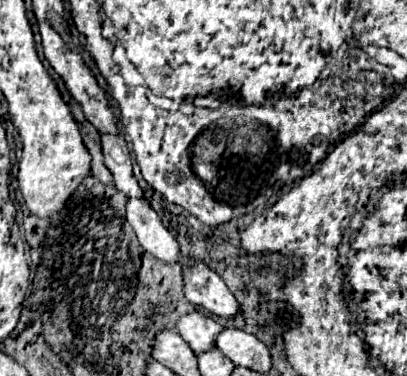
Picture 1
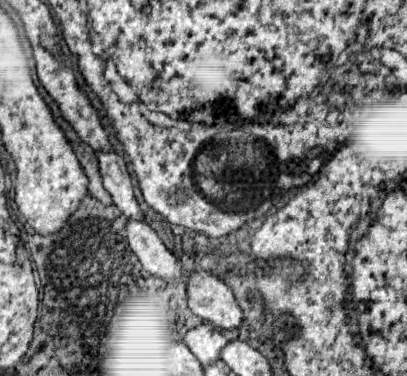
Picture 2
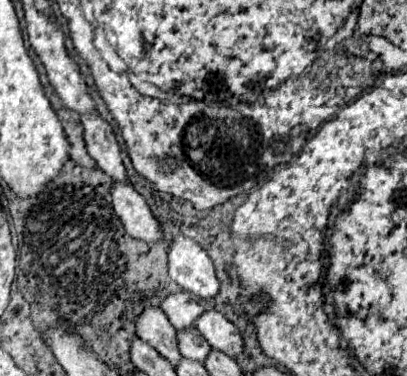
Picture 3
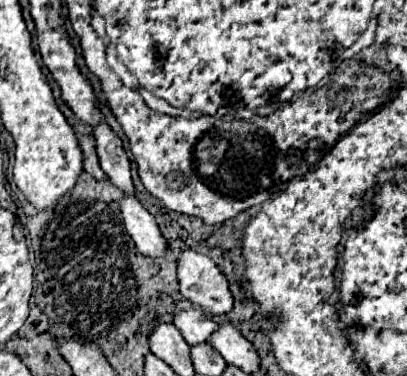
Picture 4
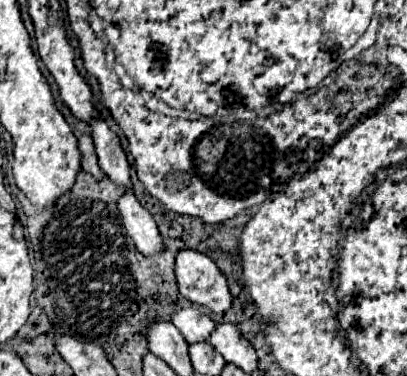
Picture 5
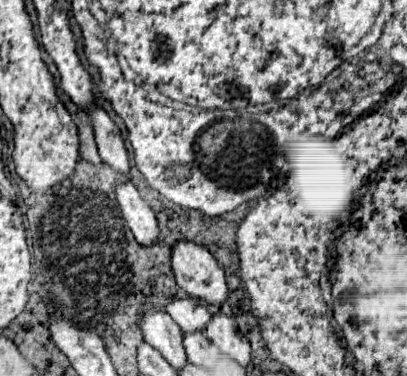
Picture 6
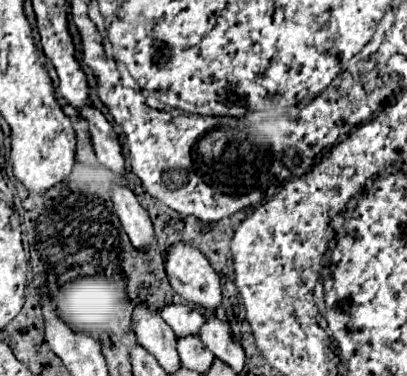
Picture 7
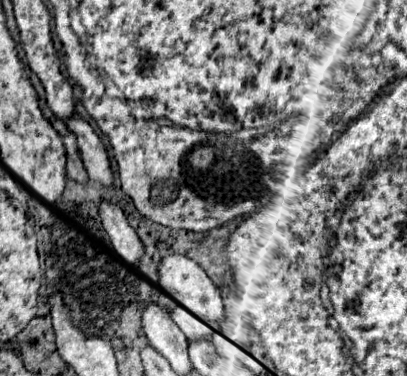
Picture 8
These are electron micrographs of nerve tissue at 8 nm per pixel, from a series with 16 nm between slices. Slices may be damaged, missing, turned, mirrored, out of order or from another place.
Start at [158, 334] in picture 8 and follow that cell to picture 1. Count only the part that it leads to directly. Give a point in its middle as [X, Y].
[169, 350]

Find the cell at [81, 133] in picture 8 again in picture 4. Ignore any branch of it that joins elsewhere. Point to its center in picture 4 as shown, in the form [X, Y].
[110, 151]

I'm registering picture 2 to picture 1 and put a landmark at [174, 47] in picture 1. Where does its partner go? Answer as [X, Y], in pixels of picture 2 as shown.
[164, 59]

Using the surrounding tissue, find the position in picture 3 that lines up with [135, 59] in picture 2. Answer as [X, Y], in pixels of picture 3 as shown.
[127, 28]

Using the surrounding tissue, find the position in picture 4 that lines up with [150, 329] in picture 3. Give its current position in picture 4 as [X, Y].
[165, 346]

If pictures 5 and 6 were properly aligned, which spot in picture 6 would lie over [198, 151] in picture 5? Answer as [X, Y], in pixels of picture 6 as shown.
[199, 143]

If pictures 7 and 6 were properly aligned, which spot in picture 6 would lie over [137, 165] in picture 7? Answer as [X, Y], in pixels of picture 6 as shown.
[139, 160]

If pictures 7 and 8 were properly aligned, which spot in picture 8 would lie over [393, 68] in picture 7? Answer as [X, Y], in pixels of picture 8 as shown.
[388, 57]

